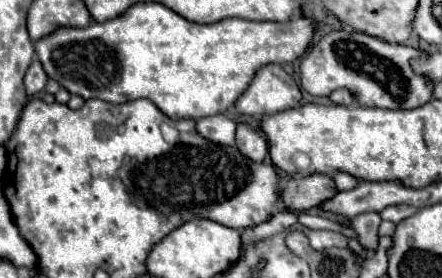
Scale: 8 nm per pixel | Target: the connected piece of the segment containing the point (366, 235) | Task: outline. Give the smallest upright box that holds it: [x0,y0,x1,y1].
[350,213,380,251]

